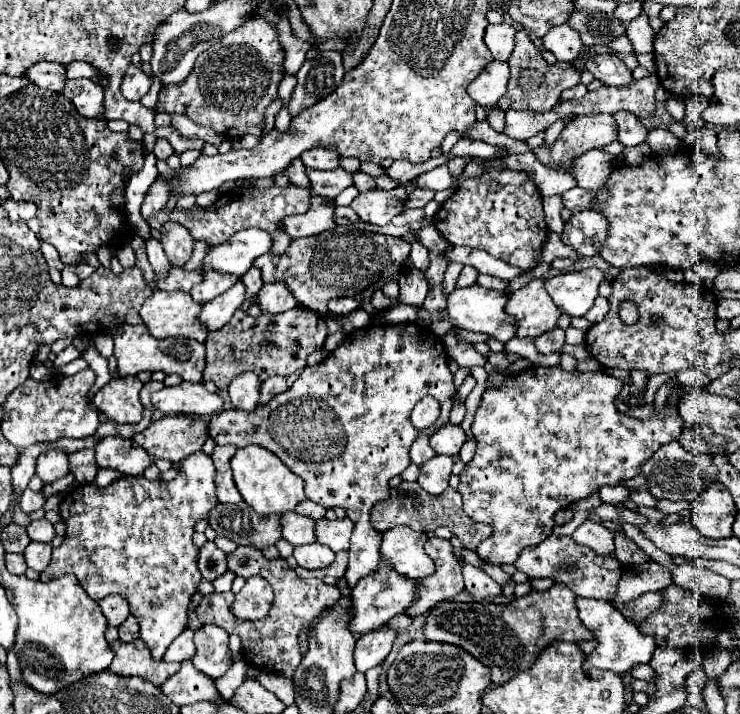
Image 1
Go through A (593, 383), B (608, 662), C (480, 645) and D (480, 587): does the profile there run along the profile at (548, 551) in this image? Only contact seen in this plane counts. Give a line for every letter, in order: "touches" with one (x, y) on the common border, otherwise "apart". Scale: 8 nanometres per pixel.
A: touches (532, 546)
B: touches (594, 598)
C: touches (567, 586)
D: apart

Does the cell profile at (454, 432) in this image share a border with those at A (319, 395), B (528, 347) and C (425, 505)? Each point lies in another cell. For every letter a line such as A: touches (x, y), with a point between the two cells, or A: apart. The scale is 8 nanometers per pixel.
A: touches (437, 428)
B: apart
C: apart

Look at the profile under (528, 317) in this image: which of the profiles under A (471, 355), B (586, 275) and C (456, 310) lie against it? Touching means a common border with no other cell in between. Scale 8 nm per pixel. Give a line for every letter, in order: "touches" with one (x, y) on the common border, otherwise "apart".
A: apart
B: touches (550, 296)
C: touches (510, 316)

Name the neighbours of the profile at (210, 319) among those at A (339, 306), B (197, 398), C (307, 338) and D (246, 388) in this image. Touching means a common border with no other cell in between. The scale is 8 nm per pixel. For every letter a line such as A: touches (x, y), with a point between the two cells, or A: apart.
A: apart
B: apart
C: touches (225, 323)
D: apart

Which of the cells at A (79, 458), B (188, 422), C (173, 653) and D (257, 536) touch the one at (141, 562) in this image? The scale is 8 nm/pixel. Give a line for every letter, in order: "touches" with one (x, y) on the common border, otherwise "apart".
A: touches (85, 483)
B: touches (187, 457)
C: touches (171, 642)
D: touches (210, 510)

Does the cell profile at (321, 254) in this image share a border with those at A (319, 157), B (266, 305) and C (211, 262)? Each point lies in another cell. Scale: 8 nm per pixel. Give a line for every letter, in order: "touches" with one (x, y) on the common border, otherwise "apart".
A: apart
B: touches (285, 286)
C: touches (259, 257)

